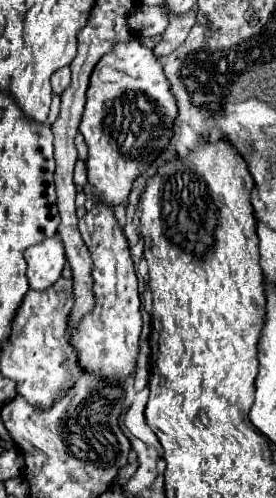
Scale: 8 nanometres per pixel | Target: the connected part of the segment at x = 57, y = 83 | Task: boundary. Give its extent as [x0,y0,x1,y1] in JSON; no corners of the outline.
[52,67,70,95]

